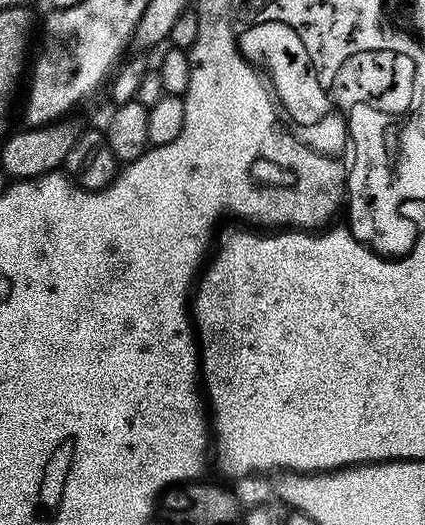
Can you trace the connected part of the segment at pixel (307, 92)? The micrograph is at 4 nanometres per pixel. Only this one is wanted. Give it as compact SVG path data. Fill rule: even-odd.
M271 25L249 31L248 35L244 36L243 49L252 60L268 63L275 79L276 101L287 108L299 113L313 113L340 100L340 91L332 83L324 83L322 78L318 77L314 61L306 65L304 49L298 37L288 27Z

